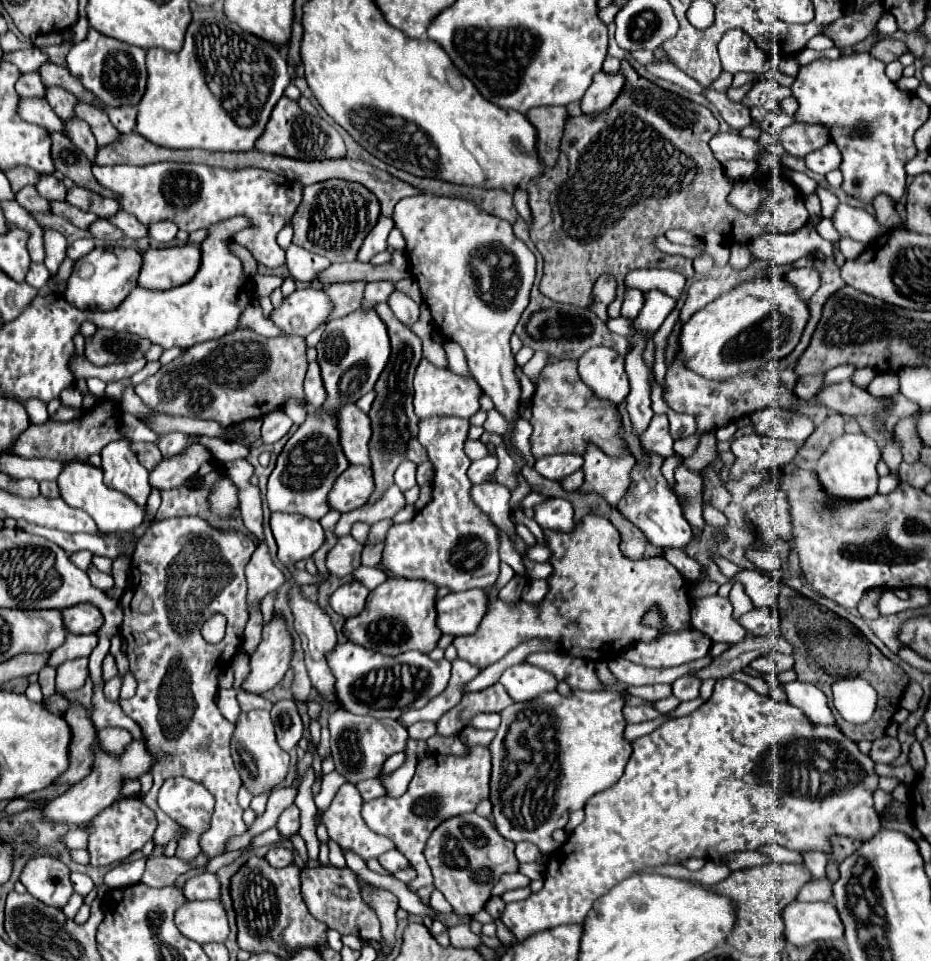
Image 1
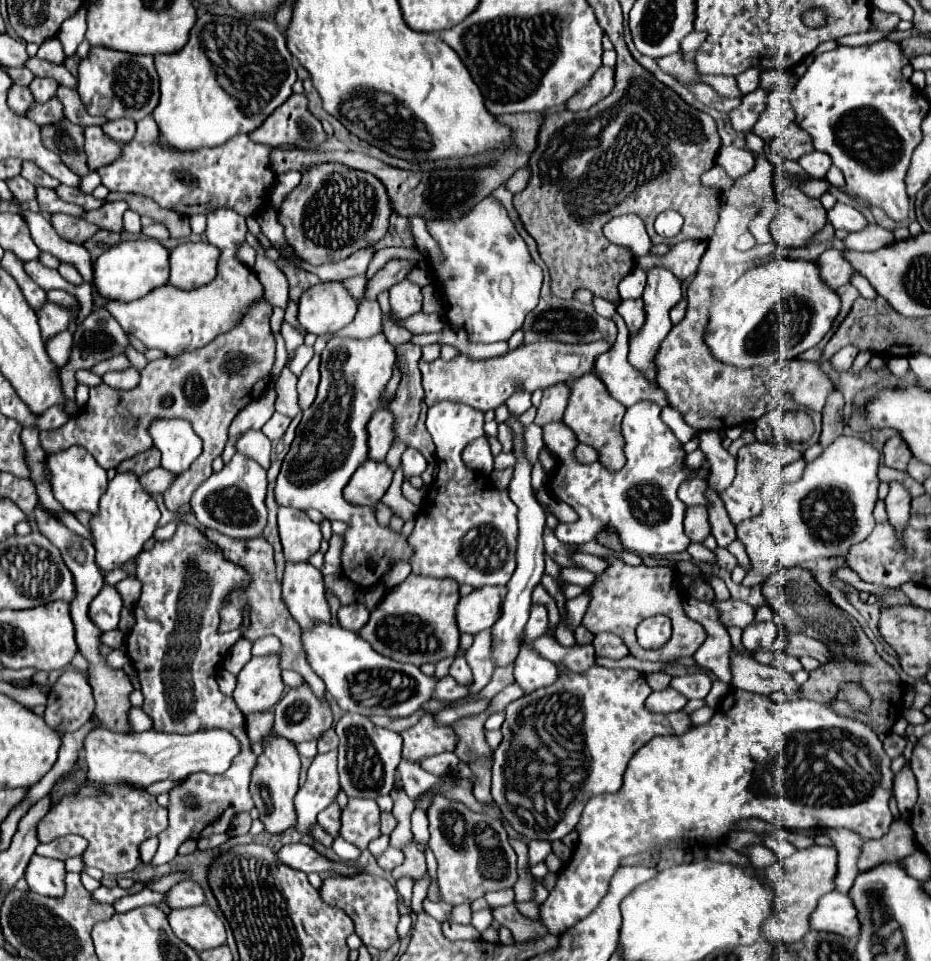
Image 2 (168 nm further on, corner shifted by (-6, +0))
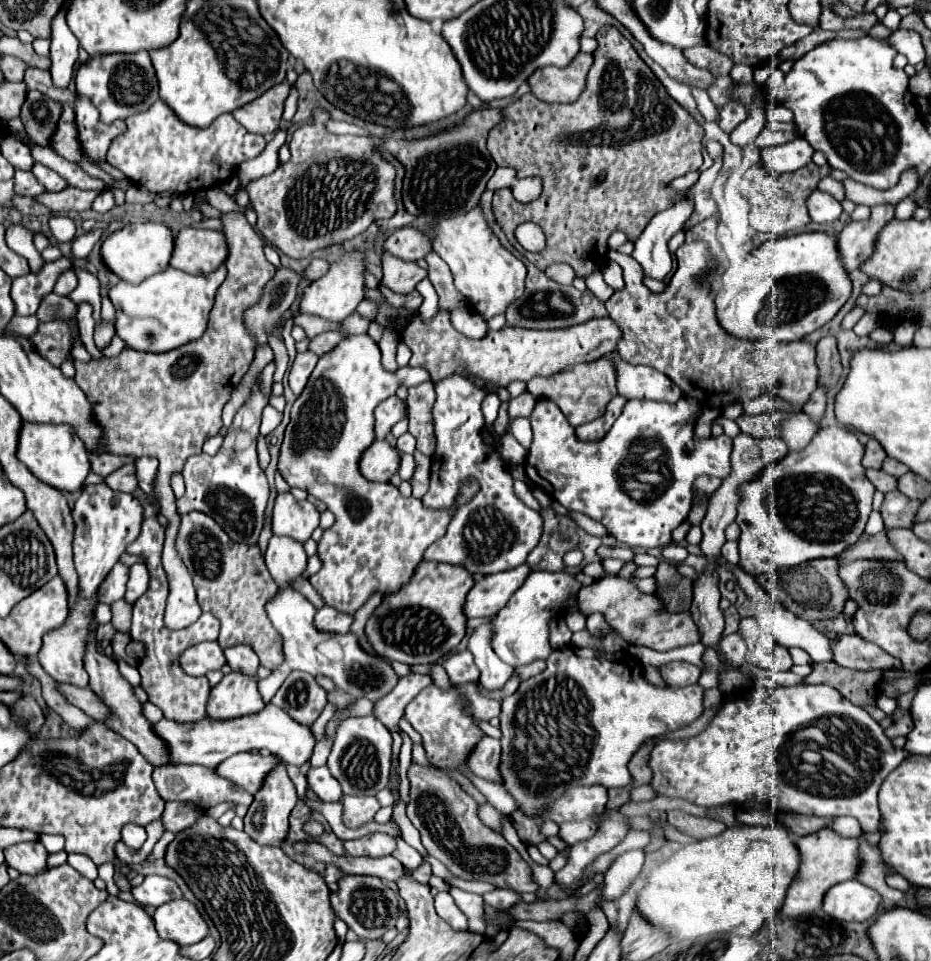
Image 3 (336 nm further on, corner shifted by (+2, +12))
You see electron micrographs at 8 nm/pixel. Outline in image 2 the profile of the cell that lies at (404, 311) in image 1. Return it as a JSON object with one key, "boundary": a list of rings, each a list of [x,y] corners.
{"boundary":[[[403,279],[401,283],[393,285],[389,289],[389,301],[391,301],[391,309],[395,313],[397,319],[405,321],[411,315],[421,313],[423,307],[423,297],[421,297],[421,289],[419,285]]]}

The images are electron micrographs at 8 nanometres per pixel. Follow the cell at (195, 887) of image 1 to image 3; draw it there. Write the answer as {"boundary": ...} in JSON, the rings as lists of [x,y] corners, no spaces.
{"boundary":[[[149,875],[145,877],[145,881],[131,889],[135,903],[143,905],[143,907],[159,907],[171,899],[179,899],[181,891],[179,887],[167,879],[167,877],[159,877],[159,875]]]}

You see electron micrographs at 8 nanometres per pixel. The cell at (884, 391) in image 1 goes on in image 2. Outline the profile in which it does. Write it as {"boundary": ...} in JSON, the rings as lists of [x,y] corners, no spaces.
{"boundary":[[[895,357],[895,359],[889,359],[887,363],[889,371],[895,375],[895,377],[905,377],[907,375],[907,357]]]}

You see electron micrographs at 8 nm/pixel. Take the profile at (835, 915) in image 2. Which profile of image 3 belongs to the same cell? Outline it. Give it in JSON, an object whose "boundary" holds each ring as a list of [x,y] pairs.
{"boundary":[[[845,881],[831,891],[827,891],[823,899],[823,911],[833,917],[837,923],[874,923],[880,914],[883,897],[863,885],[861,881]]]}

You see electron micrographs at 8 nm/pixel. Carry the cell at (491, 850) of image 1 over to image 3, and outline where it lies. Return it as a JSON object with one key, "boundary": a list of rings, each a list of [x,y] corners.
{"boundary":[[[411,763],[407,769],[409,803],[407,817],[421,833],[421,843],[429,855],[449,867],[461,879],[487,881],[497,889],[513,889],[519,895],[537,893],[539,885],[531,877],[527,861],[507,843],[507,839],[487,829],[477,817],[477,801],[447,773]]]}

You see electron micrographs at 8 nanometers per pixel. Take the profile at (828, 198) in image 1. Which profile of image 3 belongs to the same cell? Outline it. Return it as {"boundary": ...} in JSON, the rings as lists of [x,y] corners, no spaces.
{"boundary":[[[825,177],[825,179],[821,179],[821,181],[819,181],[819,189],[831,193],[837,201],[843,201],[843,199],[845,199],[843,185],[841,185],[837,179],[833,179],[833,177]]]}

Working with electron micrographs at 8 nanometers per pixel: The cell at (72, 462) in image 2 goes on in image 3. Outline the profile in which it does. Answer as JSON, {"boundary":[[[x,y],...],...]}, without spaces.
{"boundary":[[[23,421],[23,427],[19,429],[17,459],[27,465],[37,479],[67,493],[79,491],[83,487],[83,479],[89,475],[87,451],[83,449],[83,443],[75,431],[71,431],[67,425],[39,425]]]}

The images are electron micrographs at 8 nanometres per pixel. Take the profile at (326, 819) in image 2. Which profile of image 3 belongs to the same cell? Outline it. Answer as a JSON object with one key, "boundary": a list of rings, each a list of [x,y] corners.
{"boundary":[[[287,764],[286,769],[287,769],[288,776],[290,777],[290,779],[293,781],[295,785],[299,799],[305,798],[306,786],[307,786],[306,776],[300,772],[298,767],[294,765]]]}

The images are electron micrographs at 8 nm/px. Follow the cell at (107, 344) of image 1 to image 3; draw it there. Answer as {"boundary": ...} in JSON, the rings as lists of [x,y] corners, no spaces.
{"boundary":[[[59,321],[41,323],[37,333],[31,335],[29,341],[43,359],[59,367],[69,357],[73,343],[73,329],[67,323],[59,323]]]}

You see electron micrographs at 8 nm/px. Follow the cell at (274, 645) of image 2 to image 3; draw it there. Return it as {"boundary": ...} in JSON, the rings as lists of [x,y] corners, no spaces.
{"boundary":[[[235,645],[225,649],[225,659],[231,671],[241,671],[243,675],[249,675],[249,677],[257,675],[259,657],[253,653],[249,645]]]}

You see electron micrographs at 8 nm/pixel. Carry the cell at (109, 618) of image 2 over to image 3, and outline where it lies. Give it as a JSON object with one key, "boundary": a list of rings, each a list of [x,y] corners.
{"boundary":[[[117,563],[99,587],[99,603],[111,605],[111,603],[123,599],[127,579],[129,579],[129,567],[123,563]]]}

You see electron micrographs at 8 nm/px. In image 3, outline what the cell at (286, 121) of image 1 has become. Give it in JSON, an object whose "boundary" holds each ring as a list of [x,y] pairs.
{"boundary":[[[283,81],[271,91],[265,91],[259,99],[247,103],[247,107],[239,107],[233,111],[233,117],[249,131],[257,135],[275,133],[279,127],[279,119],[283,115],[283,103],[289,95],[289,83]]]}

